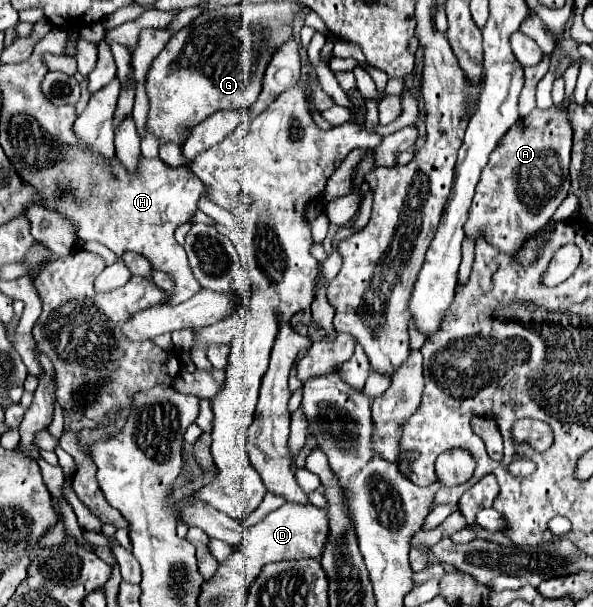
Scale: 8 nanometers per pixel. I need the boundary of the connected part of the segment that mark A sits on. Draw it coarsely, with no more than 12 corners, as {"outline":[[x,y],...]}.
{"outline":[[534,109],[490,153],[464,225],[516,253],[570,189],[566,113]]}

